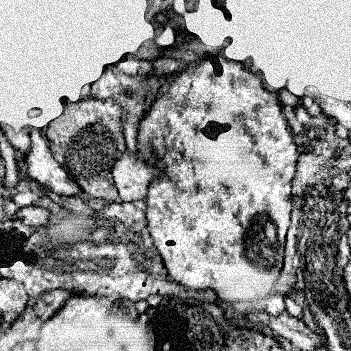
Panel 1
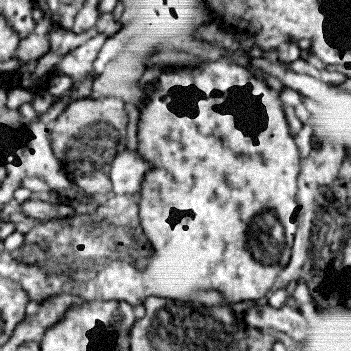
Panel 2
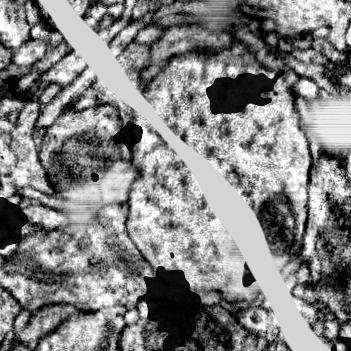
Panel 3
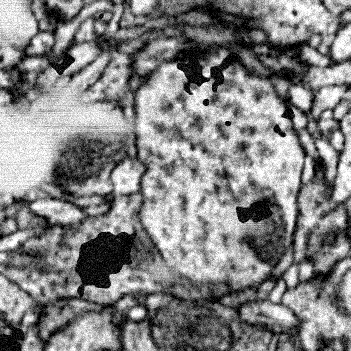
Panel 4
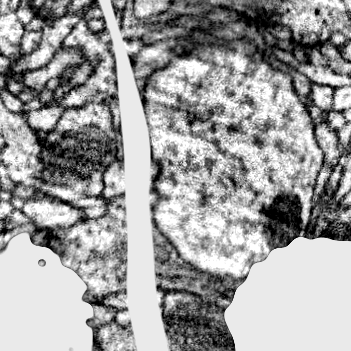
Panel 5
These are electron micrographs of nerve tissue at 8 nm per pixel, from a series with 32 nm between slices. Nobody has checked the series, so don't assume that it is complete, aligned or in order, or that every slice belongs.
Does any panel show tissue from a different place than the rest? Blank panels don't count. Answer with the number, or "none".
none

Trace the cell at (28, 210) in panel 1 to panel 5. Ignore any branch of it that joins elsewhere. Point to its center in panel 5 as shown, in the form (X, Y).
(48, 214)

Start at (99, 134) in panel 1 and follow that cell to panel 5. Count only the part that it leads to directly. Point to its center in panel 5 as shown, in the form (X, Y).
(82, 145)

